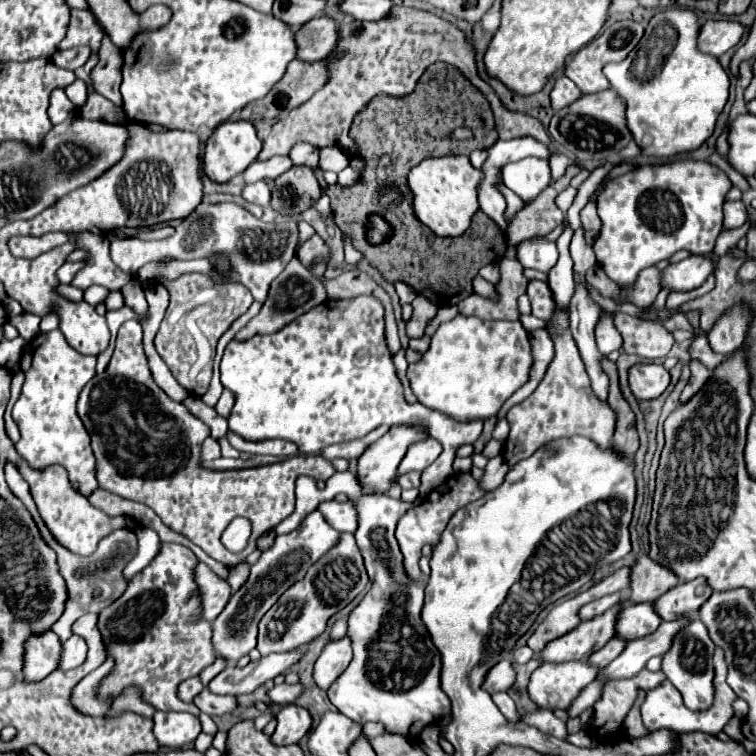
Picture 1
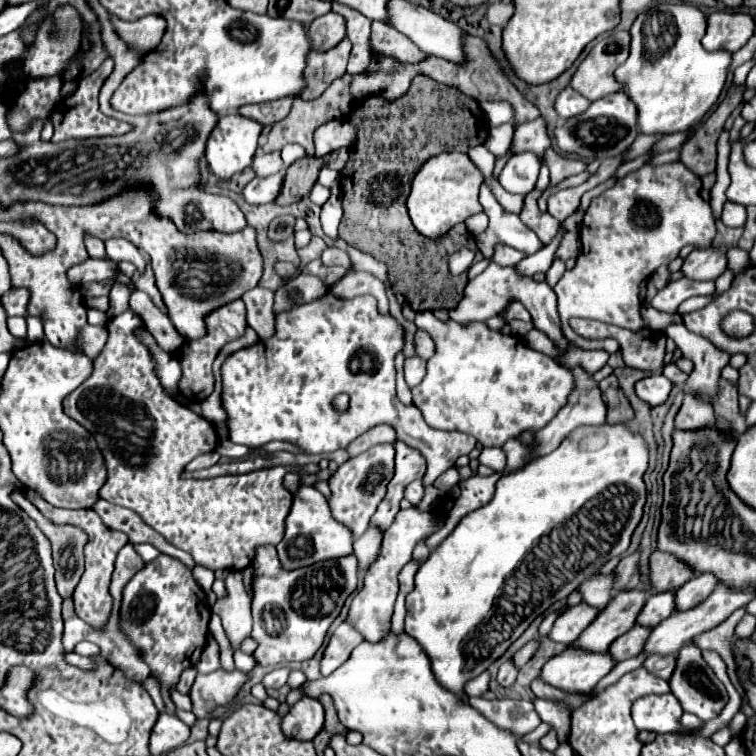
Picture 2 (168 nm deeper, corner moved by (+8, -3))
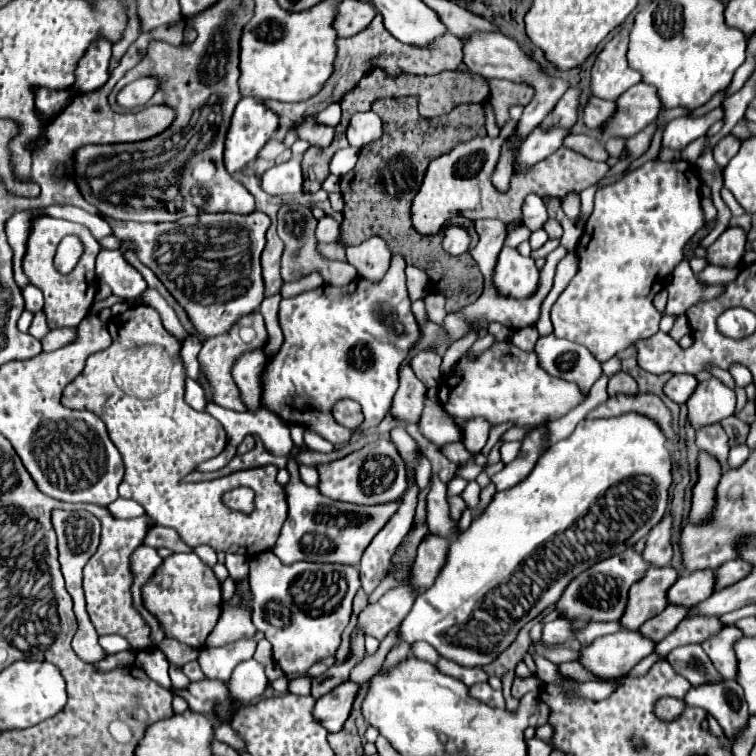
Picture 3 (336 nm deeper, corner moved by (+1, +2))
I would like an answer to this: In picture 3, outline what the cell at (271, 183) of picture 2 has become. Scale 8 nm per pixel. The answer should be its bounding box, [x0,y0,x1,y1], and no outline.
[262,158,302,196]

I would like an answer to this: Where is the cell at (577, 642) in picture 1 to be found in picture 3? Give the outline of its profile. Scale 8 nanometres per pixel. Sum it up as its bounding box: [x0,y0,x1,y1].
[620,566,678,630]

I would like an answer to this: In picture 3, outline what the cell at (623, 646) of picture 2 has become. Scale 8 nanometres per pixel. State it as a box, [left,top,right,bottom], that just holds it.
[640,604,690,642]

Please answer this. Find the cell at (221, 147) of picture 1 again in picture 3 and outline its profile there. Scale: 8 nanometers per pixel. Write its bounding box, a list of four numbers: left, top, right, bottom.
[224,98,278,174]

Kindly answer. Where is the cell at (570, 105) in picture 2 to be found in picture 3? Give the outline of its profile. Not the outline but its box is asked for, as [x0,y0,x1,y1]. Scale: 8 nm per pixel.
[584,96,616,130]

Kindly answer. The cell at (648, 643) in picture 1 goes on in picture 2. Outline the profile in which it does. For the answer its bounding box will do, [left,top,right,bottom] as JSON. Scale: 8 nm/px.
[643,587,755,655]

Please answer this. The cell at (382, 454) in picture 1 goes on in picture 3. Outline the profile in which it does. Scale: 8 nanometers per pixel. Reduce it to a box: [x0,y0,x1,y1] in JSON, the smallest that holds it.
[318,440,408,504]

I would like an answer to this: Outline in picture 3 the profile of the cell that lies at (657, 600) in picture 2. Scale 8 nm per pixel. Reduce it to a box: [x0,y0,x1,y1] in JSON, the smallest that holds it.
[668,570,716,606]

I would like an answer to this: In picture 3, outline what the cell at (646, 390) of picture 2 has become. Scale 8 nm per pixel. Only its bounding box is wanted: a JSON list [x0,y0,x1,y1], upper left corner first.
[664,374,698,404]

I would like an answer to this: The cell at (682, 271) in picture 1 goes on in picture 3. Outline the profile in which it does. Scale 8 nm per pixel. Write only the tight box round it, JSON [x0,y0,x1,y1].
[708,226,746,266]

